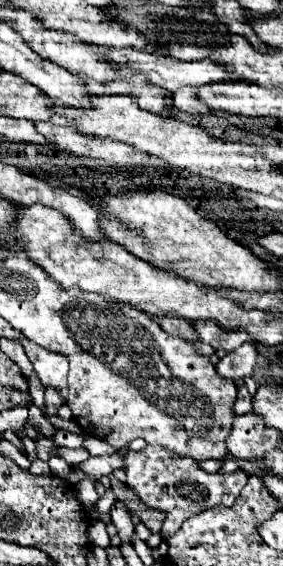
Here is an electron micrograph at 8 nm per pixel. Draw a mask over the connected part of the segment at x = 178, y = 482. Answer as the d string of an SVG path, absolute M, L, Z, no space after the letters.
M146 446L140 452L128 450L124 454L124 472L128 476L128 488L134 490L134 494L138 494L138 498L148 508L160 510L166 516L160 532L164 540L176 534L190 516L200 514L202 510L214 508L218 504L232 506L248 480L248 474L244 470L236 470L232 474L206 474L198 468L196 460L188 460L186 456L180 458L168 452L158 456L158 446Z

